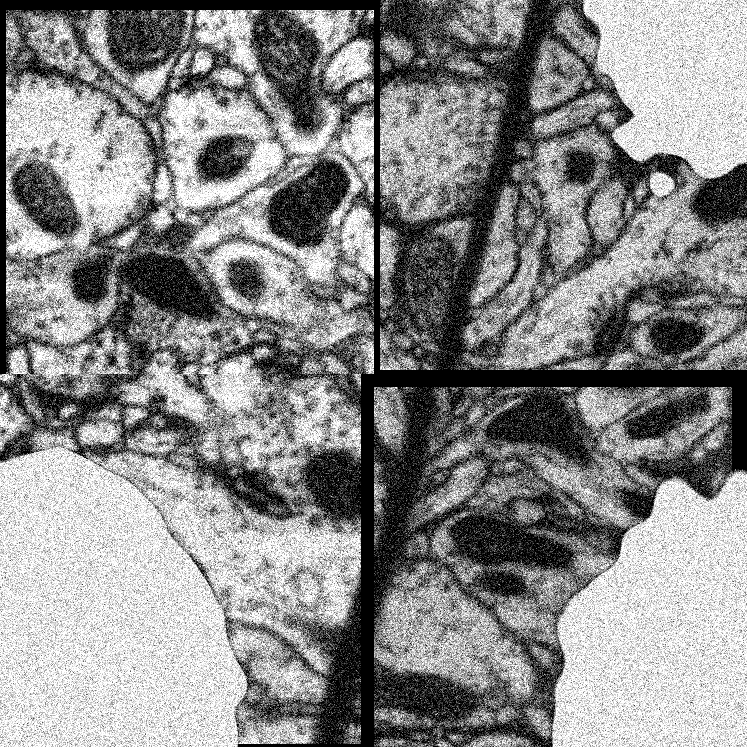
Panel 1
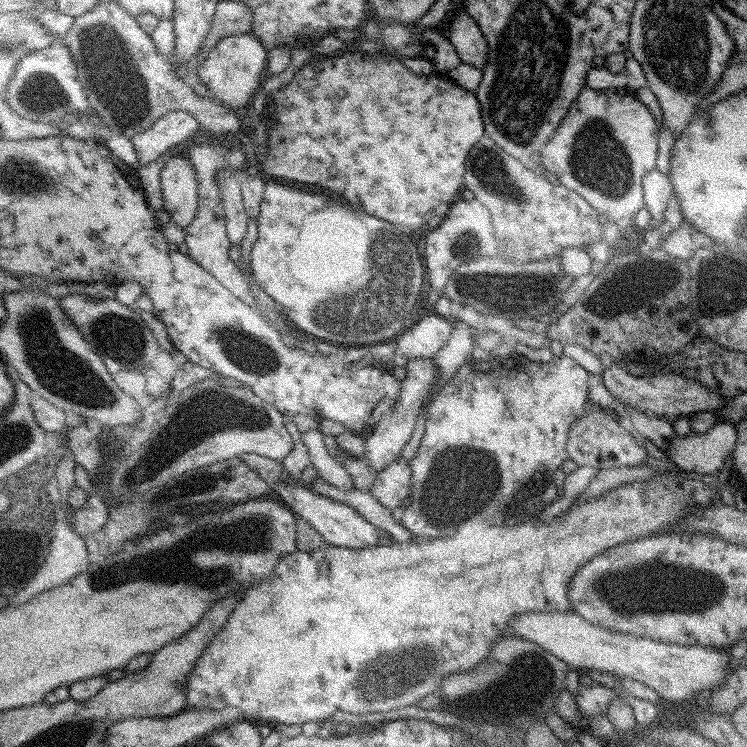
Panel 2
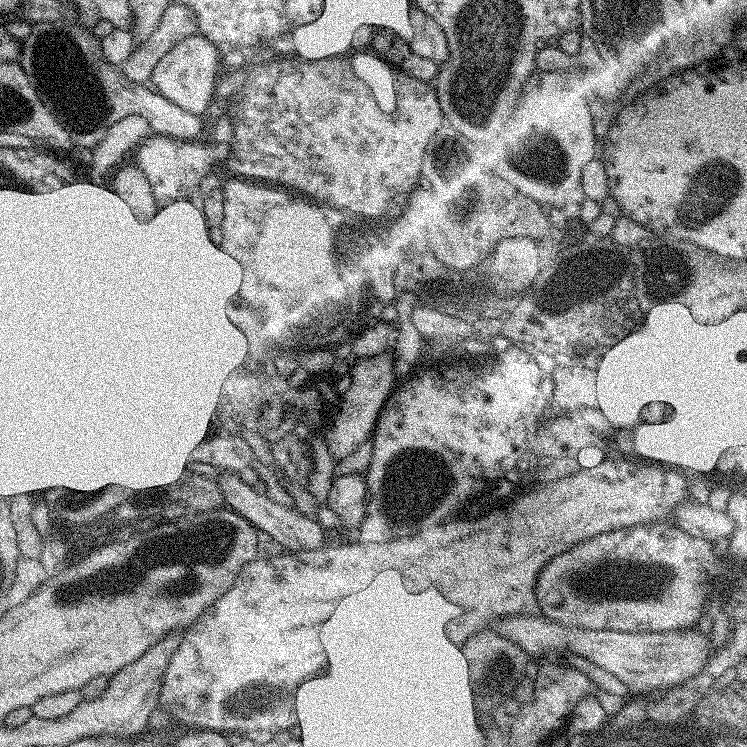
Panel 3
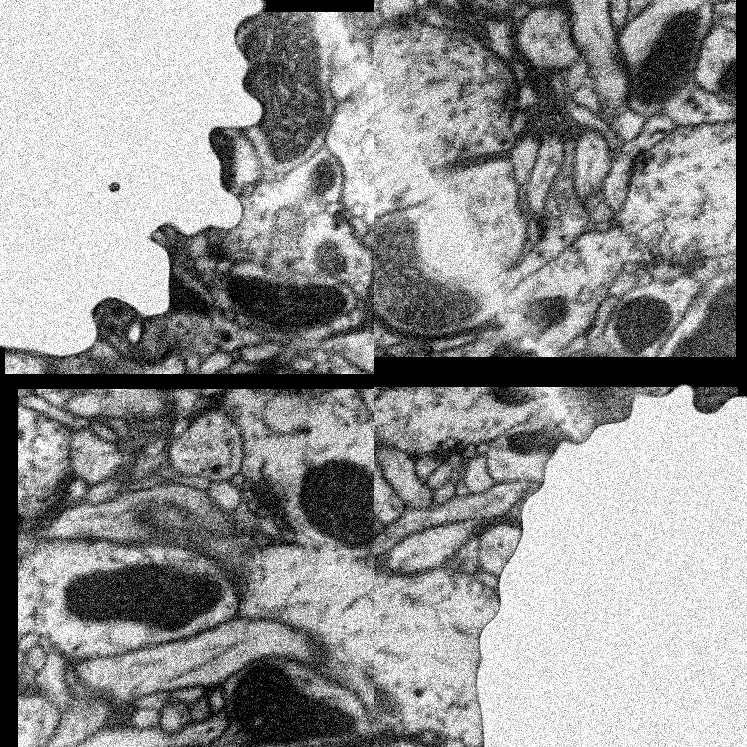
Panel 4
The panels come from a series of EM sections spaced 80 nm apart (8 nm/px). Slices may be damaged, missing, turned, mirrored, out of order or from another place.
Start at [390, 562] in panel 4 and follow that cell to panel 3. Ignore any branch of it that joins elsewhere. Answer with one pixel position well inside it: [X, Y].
[291, 529]

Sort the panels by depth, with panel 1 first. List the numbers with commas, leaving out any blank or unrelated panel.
1, 3, 2, 4

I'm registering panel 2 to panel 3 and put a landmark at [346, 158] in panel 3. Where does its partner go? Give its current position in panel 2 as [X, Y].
[385, 166]

